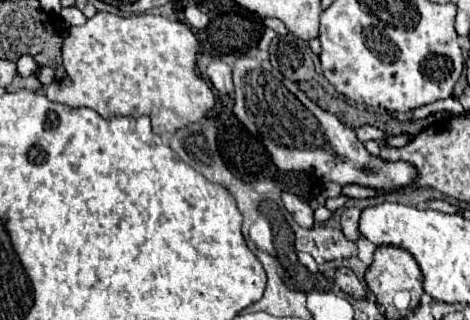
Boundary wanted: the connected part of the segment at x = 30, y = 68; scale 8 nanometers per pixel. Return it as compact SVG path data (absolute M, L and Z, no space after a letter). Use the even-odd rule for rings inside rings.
M21 56L19 60L17 60L17 72L21 74L21 76L31 76L31 74L35 74L37 72L37 62L31 58L31 56Z

